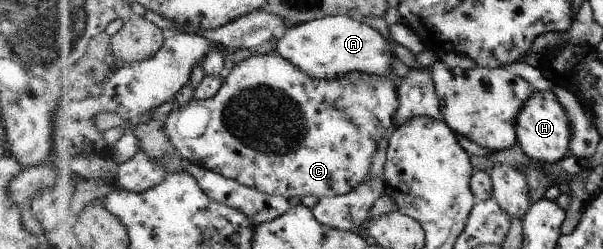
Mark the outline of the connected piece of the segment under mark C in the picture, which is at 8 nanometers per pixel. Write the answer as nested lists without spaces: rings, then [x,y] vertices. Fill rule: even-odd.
[[[280,53],[257,55],[242,61],[233,68],[216,98],[212,98],[212,100],[194,99],[192,104],[182,108],[176,107],[166,121],[166,131],[168,136],[173,139],[174,146],[178,148],[179,153],[194,164],[219,172],[228,178],[239,180],[246,186],[257,188],[268,194],[282,195],[289,199],[294,197],[303,199],[307,196],[315,196],[321,199],[343,195],[363,184],[366,174],[369,174],[374,154],[376,154],[378,140],[388,136],[389,131],[395,126],[395,116],[399,110],[398,83],[399,79],[391,74],[388,74],[388,78],[386,78],[386,76],[368,76],[368,74],[360,74],[360,72],[340,79],[334,78],[334,80],[317,79],[312,78],[308,72],[300,70],[300,66],[296,66],[294,62],[280,56]]]

